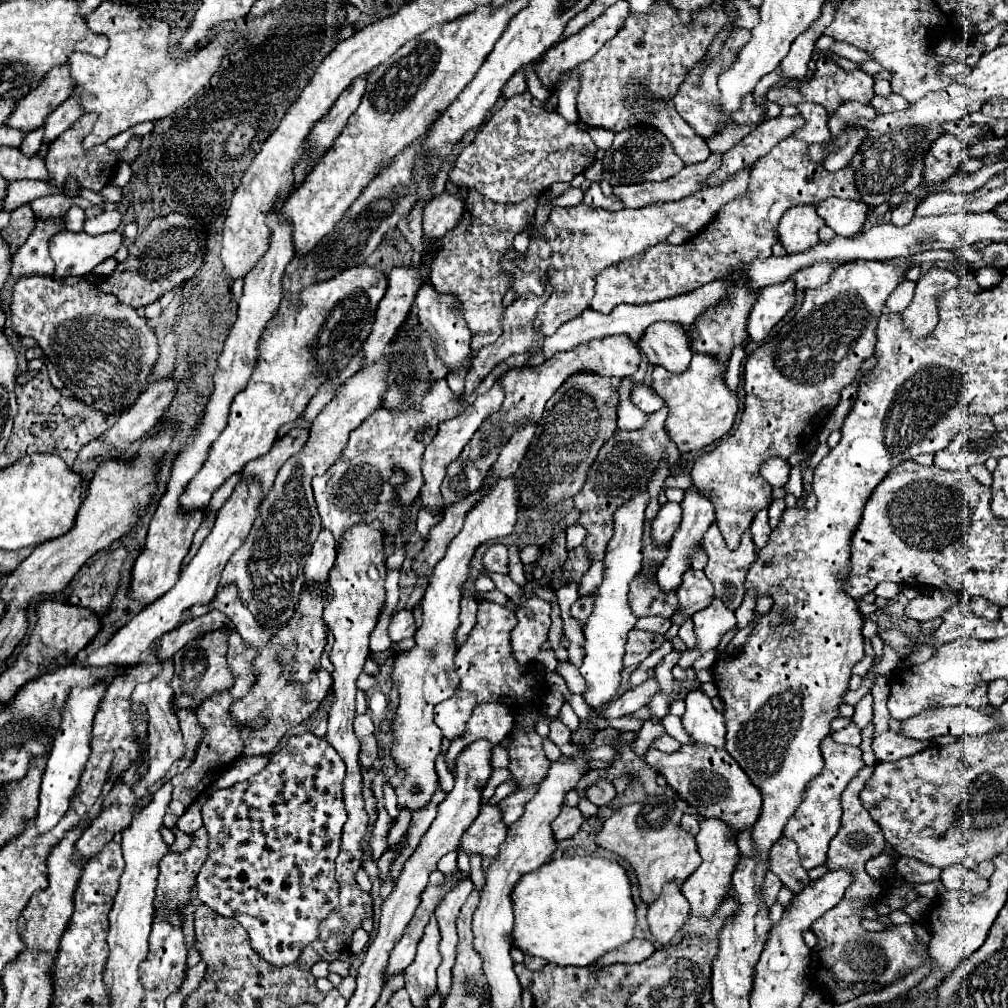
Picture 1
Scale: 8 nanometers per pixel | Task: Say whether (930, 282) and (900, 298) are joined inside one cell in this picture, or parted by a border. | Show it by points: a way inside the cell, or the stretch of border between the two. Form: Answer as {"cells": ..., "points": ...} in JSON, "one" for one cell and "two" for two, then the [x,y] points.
{"cells":"two","points":[[899,313],[902,313],[912,303],[915,294],[915,283]]}

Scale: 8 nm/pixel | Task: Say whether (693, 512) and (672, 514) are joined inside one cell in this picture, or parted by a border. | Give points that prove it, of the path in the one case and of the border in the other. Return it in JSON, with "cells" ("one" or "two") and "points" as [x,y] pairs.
{"cells":"two","points":[[669,547],[670,544],[673,542],[675,531],[679,530],[679,523],[682,523],[683,512],[681,504]]}

